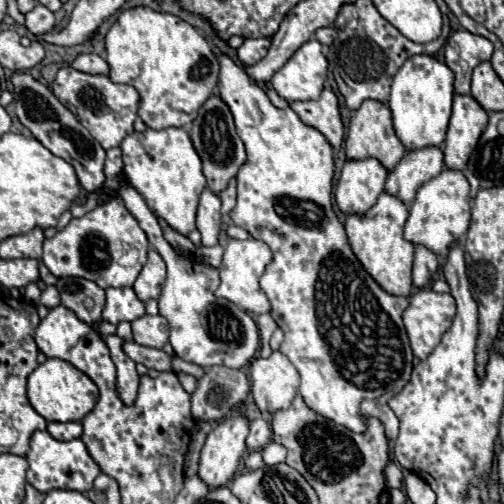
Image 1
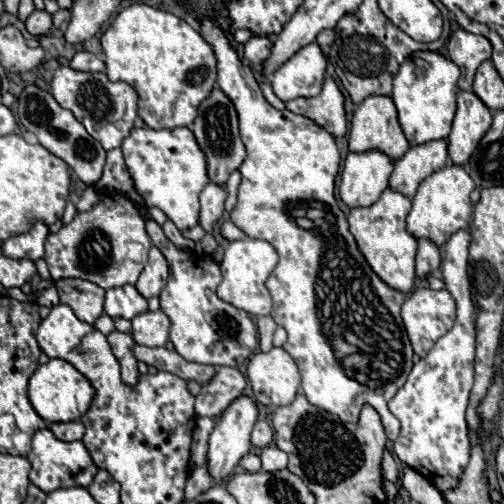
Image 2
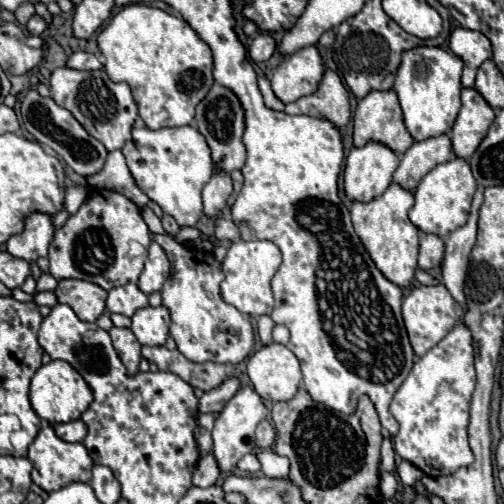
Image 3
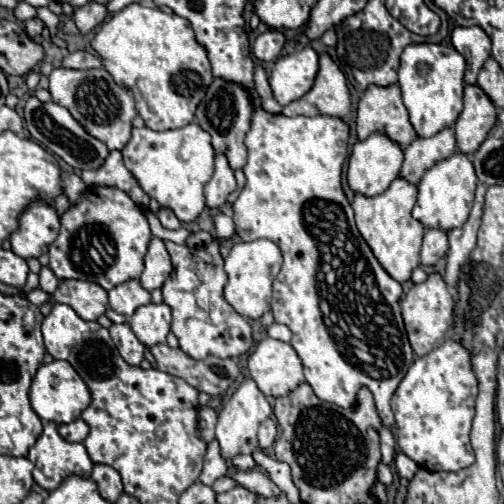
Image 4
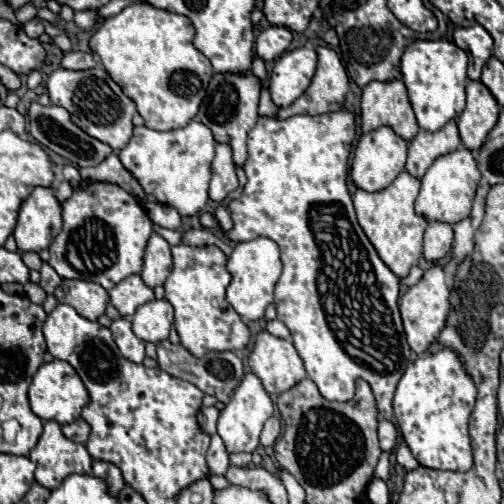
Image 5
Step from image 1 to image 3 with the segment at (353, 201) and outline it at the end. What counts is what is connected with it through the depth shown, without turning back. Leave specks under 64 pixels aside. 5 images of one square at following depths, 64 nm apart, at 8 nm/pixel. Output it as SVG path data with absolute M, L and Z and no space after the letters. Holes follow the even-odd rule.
M378 142L352 148L344 168L344 192L354 202L370 202L390 184L398 168L398 156Z

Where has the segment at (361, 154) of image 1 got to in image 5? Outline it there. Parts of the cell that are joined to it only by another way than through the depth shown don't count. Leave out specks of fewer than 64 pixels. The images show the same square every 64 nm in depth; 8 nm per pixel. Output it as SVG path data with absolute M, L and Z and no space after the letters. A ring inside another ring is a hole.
M402 80L370 82L362 92L360 110L360 126L364 134L388 126L400 138L410 142L420 130Z

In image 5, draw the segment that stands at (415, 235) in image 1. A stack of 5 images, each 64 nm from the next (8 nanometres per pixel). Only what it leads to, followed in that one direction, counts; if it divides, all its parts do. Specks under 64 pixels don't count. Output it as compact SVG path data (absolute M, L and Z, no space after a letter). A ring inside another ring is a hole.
M458 148L446 156L440 156L420 180L422 186L416 198L416 214L424 216L428 222L446 222L446 224L456 224L468 218L478 180L480 180L480 172L470 150Z

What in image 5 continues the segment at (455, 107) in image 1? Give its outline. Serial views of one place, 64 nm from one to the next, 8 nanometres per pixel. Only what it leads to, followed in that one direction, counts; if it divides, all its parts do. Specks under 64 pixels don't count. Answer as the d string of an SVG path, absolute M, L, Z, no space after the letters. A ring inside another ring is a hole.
M468 82L466 86L466 108L458 116L458 132L462 144L478 152L484 144L488 132L496 126L496 116L500 114L498 102L482 82Z

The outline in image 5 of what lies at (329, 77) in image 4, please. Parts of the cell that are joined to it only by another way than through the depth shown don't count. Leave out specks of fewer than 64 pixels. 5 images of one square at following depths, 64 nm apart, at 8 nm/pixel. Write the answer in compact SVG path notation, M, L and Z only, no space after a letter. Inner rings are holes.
M318 48L318 68L308 90L288 108L278 110L278 118L290 118L296 114L326 114L344 108L348 94L346 70L332 48Z

